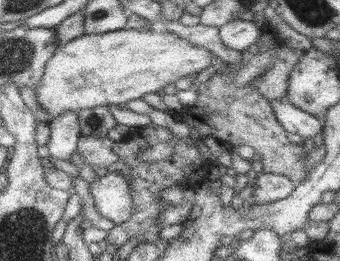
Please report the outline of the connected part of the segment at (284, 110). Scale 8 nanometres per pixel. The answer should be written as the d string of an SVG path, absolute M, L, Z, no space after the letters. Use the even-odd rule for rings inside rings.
M274 99L271 104L276 120L286 133L297 134L304 139L314 139L318 133L322 134L324 123L318 117L304 112L290 101L285 104L279 99Z

